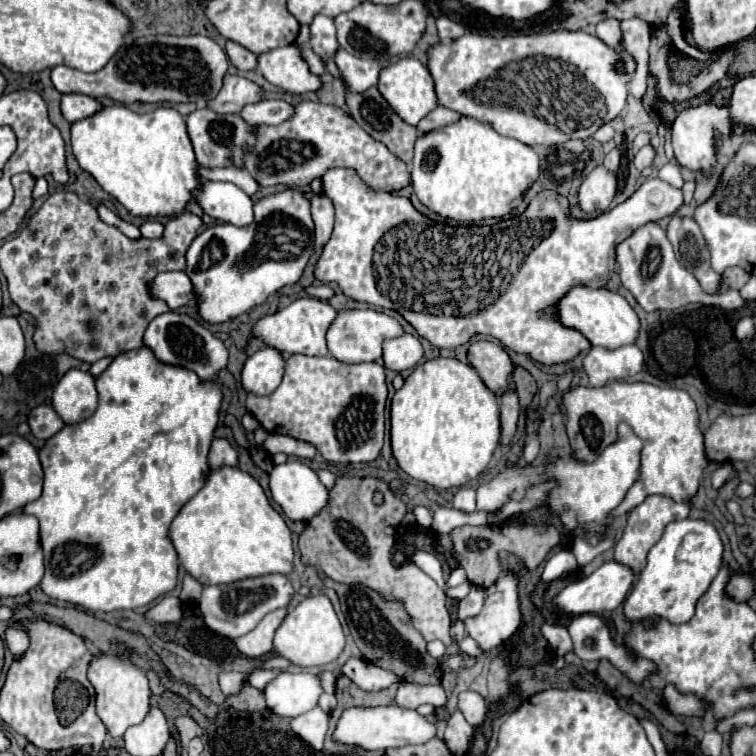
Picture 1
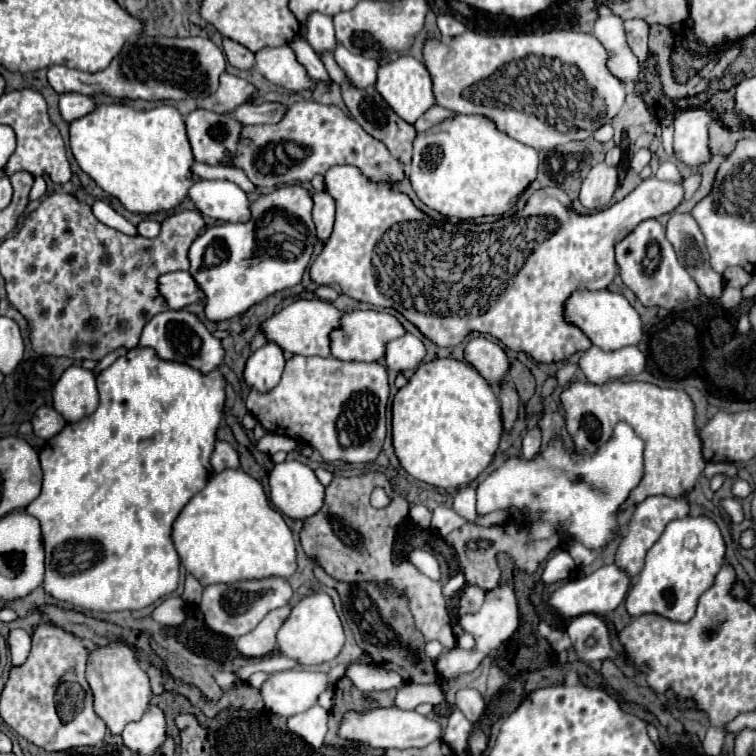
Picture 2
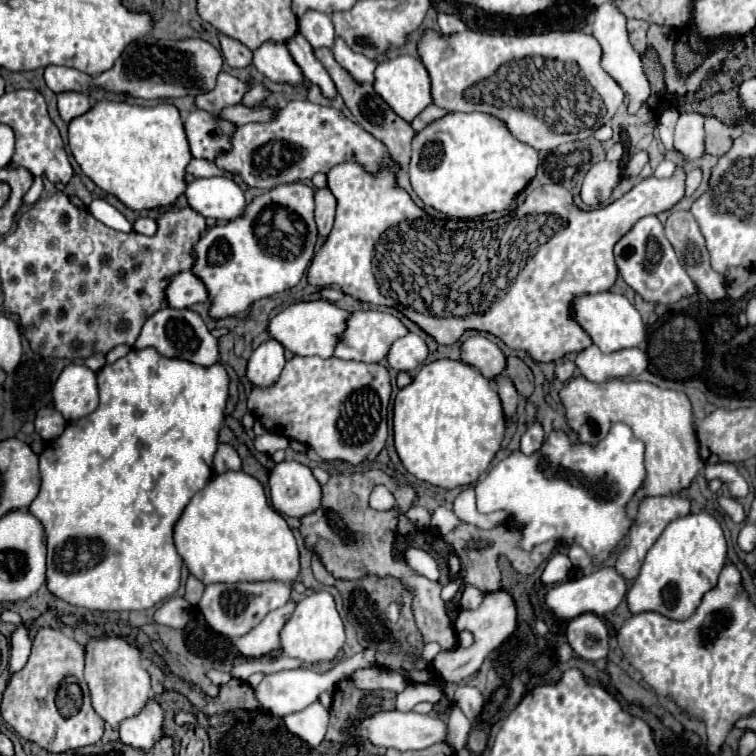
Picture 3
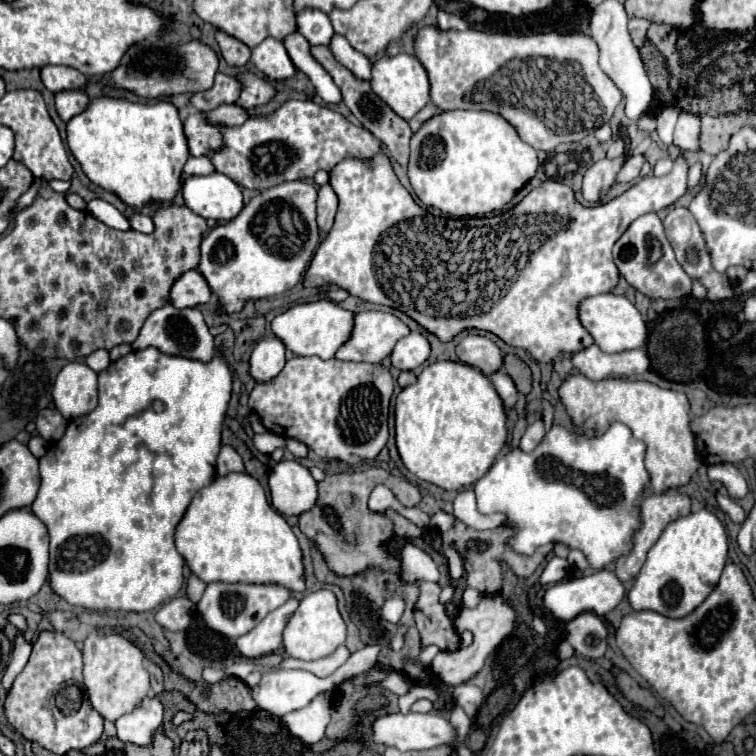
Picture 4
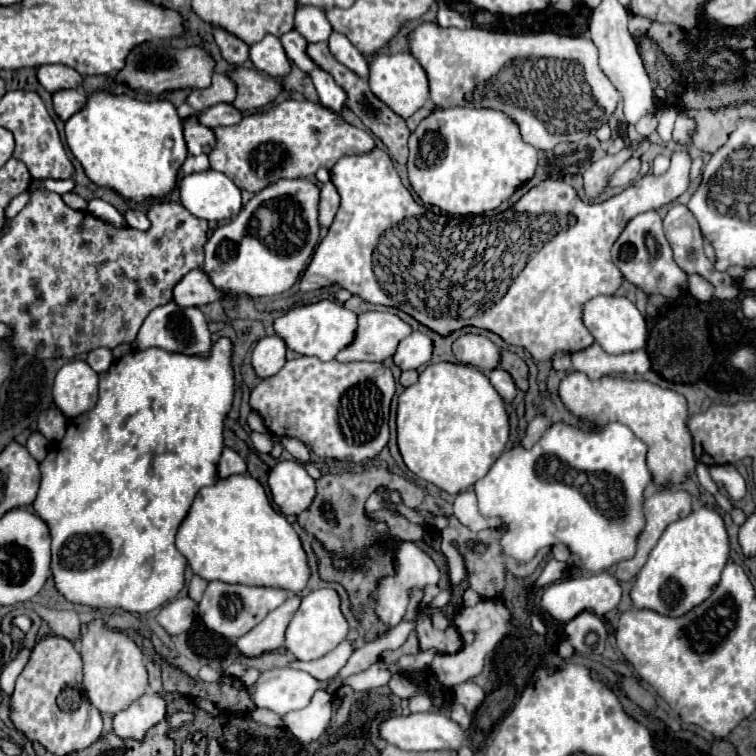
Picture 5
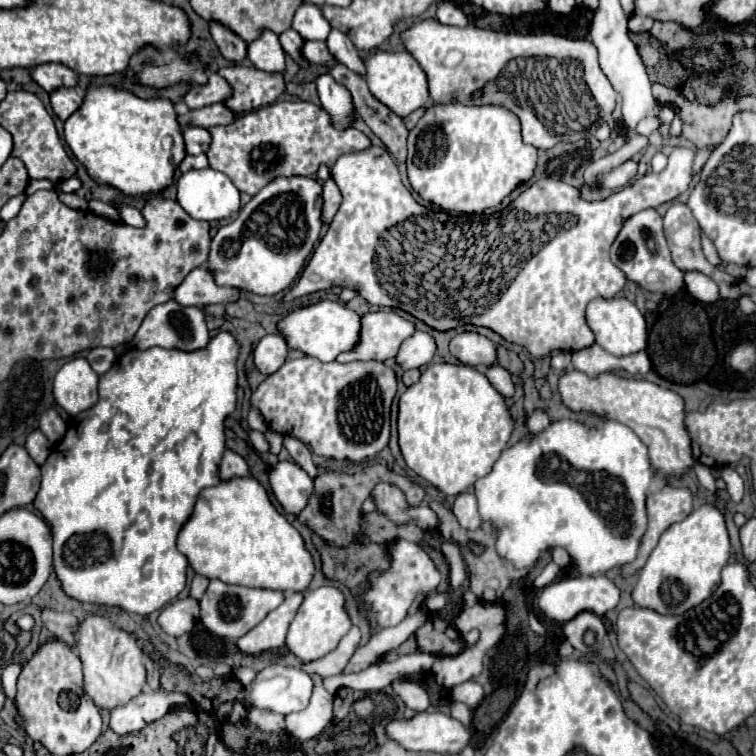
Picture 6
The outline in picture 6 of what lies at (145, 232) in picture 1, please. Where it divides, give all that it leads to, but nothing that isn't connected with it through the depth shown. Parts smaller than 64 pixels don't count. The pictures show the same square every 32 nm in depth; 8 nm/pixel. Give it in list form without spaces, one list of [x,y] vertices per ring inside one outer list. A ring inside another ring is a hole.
[[[116,204],[116,210],[120,214],[120,218],[130,224],[130,226],[144,226],[144,218],[140,214],[140,210],[136,210],[134,206],[128,206],[128,204]]]

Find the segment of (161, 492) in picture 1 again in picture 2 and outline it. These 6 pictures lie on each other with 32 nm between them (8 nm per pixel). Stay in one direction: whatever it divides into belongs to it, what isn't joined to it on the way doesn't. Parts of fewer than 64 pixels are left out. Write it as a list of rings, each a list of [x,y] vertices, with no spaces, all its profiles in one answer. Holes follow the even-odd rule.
[[[132,348],[126,356],[118,358],[112,366],[102,370],[98,376],[98,392],[100,392],[100,406],[94,414],[86,416],[84,420],[68,424],[58,436],[48,440],[48,444],[40,452],[40,466],[42,466],[42,492],[40,496],[28,504],[26,512],[36,516],[42,524],[42,536],[44,536],[44,548],[46,548],[46,578],[44,578],[44,590],[68,604],[86,608],[86,610],[98,610],[98,612],[114,612],[114,610],[142,610],[146,606],[152,606],[160,598],[172,594],[178,588],[180,578],[180,558],[172,542],[172,524],[182,512],[182,508],[188,504],[188,500],[204,488],[212,474],[210,456],[212,448],[216,444],[216,430],[222,420],[224,400],[226,400],[226,378],[220,368],[202,374],[200,370],[188,366],[188,364],[176,364],[172,360],[160,360],[156,356],[156,350],[152,348]]]

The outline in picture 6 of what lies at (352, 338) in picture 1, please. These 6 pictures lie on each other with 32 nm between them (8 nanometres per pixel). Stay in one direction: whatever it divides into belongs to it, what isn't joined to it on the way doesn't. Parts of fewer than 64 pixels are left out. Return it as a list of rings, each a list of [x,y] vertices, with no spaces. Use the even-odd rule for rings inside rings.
[[[386,308],[378,312],[368,312],[362,316],[362,332],[360,342],[352,352],[340,354],[338,362],[352,360],[378,360],[384,362],[394,358],[400,350],[400,344],[416,332],[414,324],[395,311]]]

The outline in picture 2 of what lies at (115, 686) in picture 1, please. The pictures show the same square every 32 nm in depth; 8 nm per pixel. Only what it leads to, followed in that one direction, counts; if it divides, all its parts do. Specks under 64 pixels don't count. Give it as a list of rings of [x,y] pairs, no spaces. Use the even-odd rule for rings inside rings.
[[[112,640],[106,646],[92,646],[86,664],[86,680],[92,688],[94,710],[112,734],[120,734],[128,722],[140,720],[152,698],[148,674],[140,668],[136,650],[120,640]]]

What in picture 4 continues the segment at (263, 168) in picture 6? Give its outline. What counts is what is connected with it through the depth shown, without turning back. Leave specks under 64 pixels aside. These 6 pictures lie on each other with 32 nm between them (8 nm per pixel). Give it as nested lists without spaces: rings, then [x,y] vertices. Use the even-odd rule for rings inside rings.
[[[286,100],[278,110],[266,116],[250,116],[242,126],[226,126],[220,128],[224,136],[224,146],[212,154],[212,164],[218,172],[232,178],[238,186],[248,190],[266,190],[286,180],[312,180],[318,170],[332,170],[340,160],[348,156],[356,158],[372,158],[378,154],[380,142],[364,128],[348,122],[340,112],[320,106],[312,100]]]

